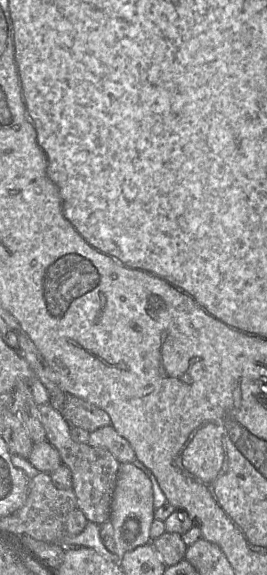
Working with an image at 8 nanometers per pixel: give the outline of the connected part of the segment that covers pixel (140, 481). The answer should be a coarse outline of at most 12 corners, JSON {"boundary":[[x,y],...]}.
{"boundary":[[117,473],[109,521],[118,555],[151,542],[152,483]]}

